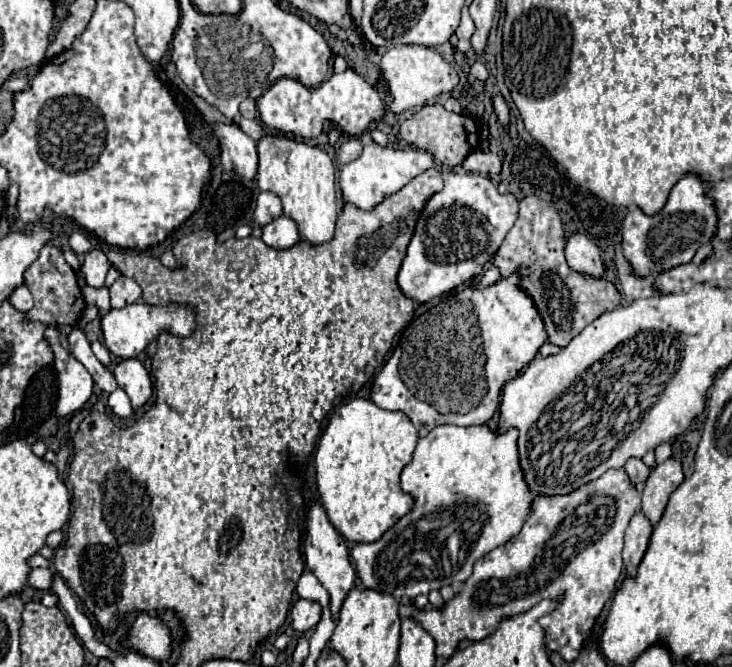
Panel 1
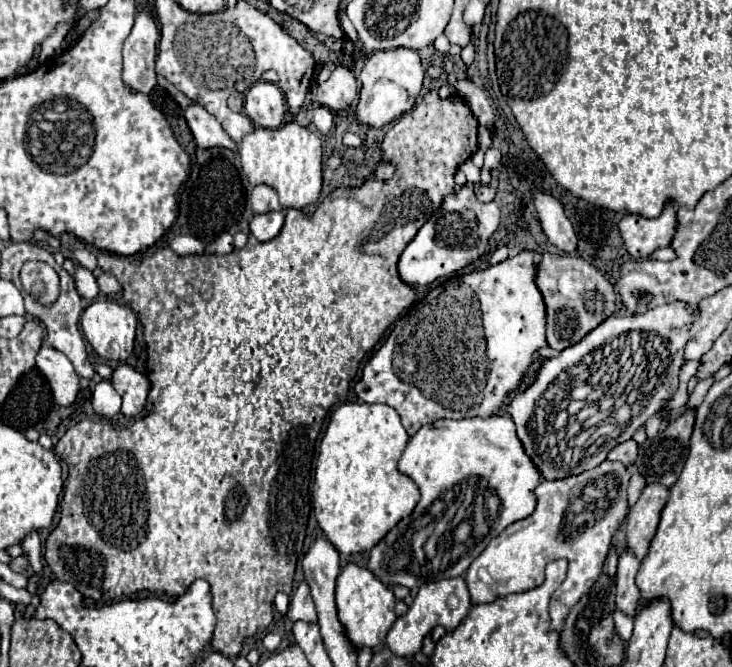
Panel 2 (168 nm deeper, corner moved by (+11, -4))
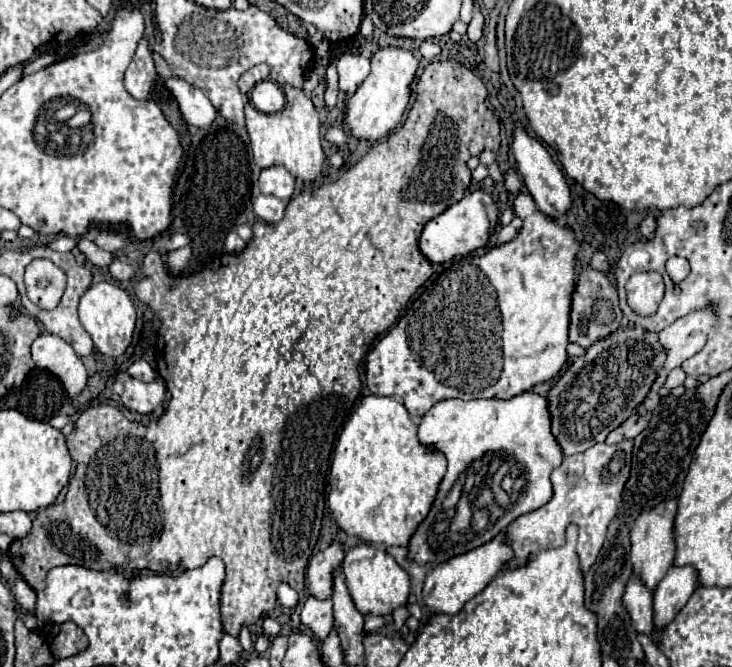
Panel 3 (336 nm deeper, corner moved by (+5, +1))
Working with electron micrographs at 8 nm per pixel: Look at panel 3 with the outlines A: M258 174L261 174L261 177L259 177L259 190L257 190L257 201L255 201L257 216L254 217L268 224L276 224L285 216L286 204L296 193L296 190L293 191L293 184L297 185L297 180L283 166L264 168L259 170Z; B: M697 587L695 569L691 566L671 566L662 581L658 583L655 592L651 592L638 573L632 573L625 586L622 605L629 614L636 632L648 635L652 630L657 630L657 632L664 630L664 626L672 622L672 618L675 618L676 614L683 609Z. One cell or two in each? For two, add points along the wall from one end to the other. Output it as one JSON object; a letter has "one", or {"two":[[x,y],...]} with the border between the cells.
{"A":{"two":[[258,193],[272,194],[286,203]]},"B":{"two":[[653,592],[652,625],[654,629]]}}

